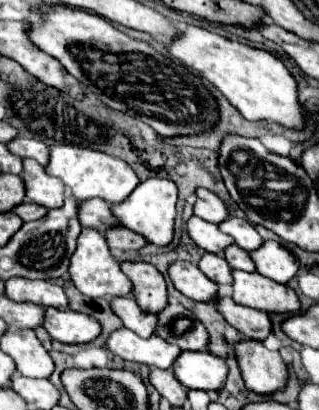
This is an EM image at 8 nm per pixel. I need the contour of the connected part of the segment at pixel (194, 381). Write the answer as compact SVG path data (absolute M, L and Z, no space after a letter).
M184 350L172 364L174 376L186 388L196 390L220 390L224 386L226 364L222 358L212 356L210 352Z

